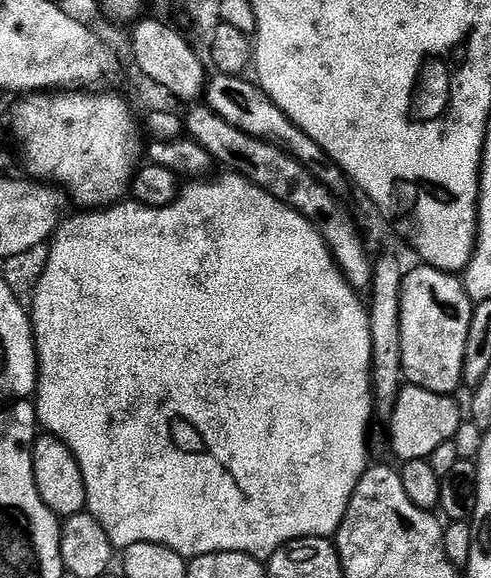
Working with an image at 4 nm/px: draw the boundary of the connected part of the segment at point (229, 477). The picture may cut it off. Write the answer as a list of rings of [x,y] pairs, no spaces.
[[[226,173],[226,174],[223,174],[223,176],[224,176],[224,177],[223,177],[223,179],[218,179],[218,180],[216,180],[216,181],[215,181],[215,183],[210,183],[210,182],[211,182],[211,181],[194,181],[194,182],[191,182],[191,183],[190,183],[190,184],[189,184],[189,185],[186,185],[186,186],[183,186],[183,187],[182,187],[182,188],[181,188],[181,191],[180,191],[180,194],[179,194],[179,196],[178,196],[178,199],[177,199],[177,200],[176,200],[176,202],[174,202],[174,203],[173,203],[173,204],[172,204],[172,205],[168,205],[168,206],[167,206],[167,207],[141,207],[141,206],[140,206],[140,204],[138,204],[138,203],[136,203],[136,202],[133,202],[133,201],[119,201],[119,202],[117,202],[117,203],[115,203],[115,204],[113,204],[113,205],[111,205],[111,206],[109,206],[109,207],[104,207],[104,208],[101,208],[101,209],[90,209],[90,210],[87,210],[87,211],[86,211],[86,212],[85,212],[85,213],[74,213],[74,214],[78,214],[78,215],[74,215],[74,216],[72,216],[72,217],[71,217],[71,219],[70,219],[70,220],[68,220],[68,221],[67,221],[67,223],[66,223],[66,220],[65,220],[65,222],[63,222],[63,223],[62,223],[62,224],[61,224],[61,226],[59,226],[59,228],[58,228],[58,230],[57,230],[57,231],[55,231],[55,232],[54,232],[54,234],[53,234],[53,236],[52,236],[52,242],[51,242],[51,243],[50,243],[50,244],[49,244],[49,248],[50,248],[50,256],[49,256],[49,257],[48,257],[48,265],[47,265],[47,266],[46,266],[46,268],[45,268],[45,269],[44,269],[44,273],[43,273],[43,274],[42,274],[42,276],[41,276],[41,277],[40,277],[40,281],[39,281],[39,282],[38,282],[38,284],[37,284],[37,285],[36,285],[36,289],[35,289],[35,290],[34,290],[34,298],[33,298],[33,300],[32,300],[32,326],[33,326],[33,329],[34,329],[34,349],[35,349],[35,351],[37,351],[37,353],[38,353],[38,385],[37,385],[37,388],[36,388],[36,406],[37,406],[37,408],[38,408],[38,422],[39,422],[39,424],[41,424],[41,426],[42,426],[42,427],[43,427],[43,428],[45,428],[45,430],[46,430],[46,431],[47,431],[47,432],[49,432],[49,434],[52,434],[52,435],[55,435],[55,437],[56,437],[56,438],[58,438],[58,439],[59,439],[59,440],[60,440],[60,441],[64,441],[64,445],[68,445],[68,449],[72,449],[72,453],[73,453],[73,454],[74,454],[74,456],[75,456],[75,457],[76,457],[76,461],[77,461],[77,462],[78,462],[78,464],[79,464],[79,465],[80,465],[80,473],[81,473],[81,474],[82,474],[82,476],[83,476],[83,477],[84,477],[84,489],[85,489],[85,490],[86,490],[86,511],[87,511],[87,512],[89,512],[89,515],[91,515],[91,516],[92,516],[92,517],[93,517],[93,518],[94,518],[94,519],[95,519],[95,520],[96,520],[96,521],[98,521],[98,522],[99,522],[99,523],[100,523],[100,525],[102,525],[102,526],[103,526],[103,529],[104,529],[104,533],[106,533],[106,534],[107,534],[107,537],[108,537],[108,541],[109,541],[109,542],[110,542],[110,543],[111,543],[111,545],[112,545],[112,547],[113,547],[113,548],[114,548],[114,549],[125,549],[125,548],[127,548],[127,547],[131,547],[131,546],[132,546],[132,545],[136,545],[136,544],[137,544],[137,543],[151,543],[151,544],[152,544],[152,545],[164,545],[164,546],[165,546],[165,547],[167,547],[167,548],[168,548],[168,549],[172,549],[172,550],[173,550],[173,551],[175,551],[175,552],[176,552],[176,553],[180,553],[180,554],[181,554],[181,555],[183,555],[183,557],[184,557],[184,558],[185,558],[185,559],[186,559],[186,560],[187,560],[187,561],[189,561],[189,560],[192,560],[192,559],[195,559],[195,558],[196,558],[196,557],[200,557],[200,556],[201,556],[201,555],[207,555],[207,554],[208,554],[208,553],[220,553],[220,552],[221,552],[221,551],[235,551],[235,552],[236,552],[236,553],[244,553],[244,554],[245,554],[245,555],[251,555],[251,556],[252,556],[252,557],[253,557],[253,558],[254,558],[254,559],[257,559],[257,560],[259,560],[259,561],[269,561],[269,559],[270,559],[270,558],[272,558],[272,557],[273,557],[273,555],[274,555],[274,554],[275,554],[275,553],[276,553],[276,552],[278,552],[278,550],[280,550],[280,549],[281,549],[281,547],[282,547],[282,546],[284,546],[284,545],[285,545],[285,544],[286,544],[286,543],[291,543],[291,542],[292,542],[292,541],[296,541],[296,540],[297,540],[297,539],[308,539],[308,538],[311,538],[311,539],[330,539],[330,538],[331,538],[331,537],[334,537],[334,536],[337,536],[337,534],[338,534],[338,530],[339,530],[339,529],[340,529],[340,525],[341,525],[341,524],[342,524],[342,522],[343,522],[343,521],[344,521],[344,513],[345,513],[345,512],[346,512],[346,510],[347,510],[347,509],[348,509],[348,501],[352,501],[352,493],[356,493],[356,485],[357,485],[357,484],[358,484],[358,482],[359,482],[359,481],[360,481],[360,477],[361,477],[361,476],[362,476],[362,474],[363,474],[363,473],[365,473],[365,471],[366,471],[366,468],[367,468],[367,466],[368,466],[368,460],[366,460],[366,434],[368,434],[368,433],[369,433],[369,431],[370,431],[370,415],[371,415],[371,416],[373,416],[373,415],[374,415],[374,414],[375,414],[375,409],[374,409],[374,394],[373,394],[373,392],[372,392],[372,388],[371,388],[371,385],[370,385],[370,361],[371,361],[371,337],[370,337],[370,313],[369,313],[369,310],[368,310],[368,307],[367,307],[367,304],[366,304],[366,303],[365,303],[365,302],[363,302],[363,300],[362,300],[362,303],[361,303],[361,301],[360,301],[360,300],[358,300],[358,299],[361,299],[361,298],[360,298],[360,295],[359,295],[359,292],[357,292],[357,291],[355,291],[355,290],[354,290],[354,288],[353,288],[353,287],[351,287],[351,286],[350,286],[350,282],[349,282],[349,281],[348,281],[348,280],[347,280],[347,279],[346,279],[346,276],[345,276],[345,275],[343,275],[343,273],[342,273],[342,271],[341,271],[341,270],[340,270],[340,268],[338,268],[338,264],[337,264],[337,263],[335,263],[335,262],[334,262],[334,255],[333,255],[333,253],[331,253],[331,251],[330,251],[330,247],[329,247],[329,245],[327,245],[327,244],[326,244],[326,242],[324,242],[324,240],[323,240],[323,239],[322,239],[322,234],[320,234],[320,233],[319,233],[319,231],[317,231],[317,229],[315,229],[315,227],[314,227],[314,226],[313,226],[313,225],[311,225],[311,224],[310,224],[310,223],[309,223],[309,222],[308,222],[308,221],[307,221],[307,220],[306,220],[306,218],[304,218],[304,217],[303,217],[303,215],[301,215],[301,214],[300,214],[300,212],[299,212],[299,211],[294,211],[294,210],[293,210],[293,209],[292,209],[292,208],[290,208],[290,207],[289,207],[289,205],[288,205],[288,204],[287,204],[287,203],[281,203],[281,201],[280,201],[280,200],[278,200],[278,199],[277,199],[277,198],[276,198],[276,197],[272,197],[272,196],[271,196],[271,195],[269,195],[269,194],[268,194],[268,193],[267,193],[267,191],[265,191],[265,190],[264,190],[264,189],[260,189],[260,188],[259,188],[259,187],[257,187],[257,186],[256,186],[256,184],[255,184],[255,183],[250,183],[250,182],[249,182],[249,181],[248,181],[248,180],[247,180],[247,179],[245,179],[245,178],[244,178],[244,176],[242,176],[242,175],[235,175],[235,174],[233,174],[233,173]]]

